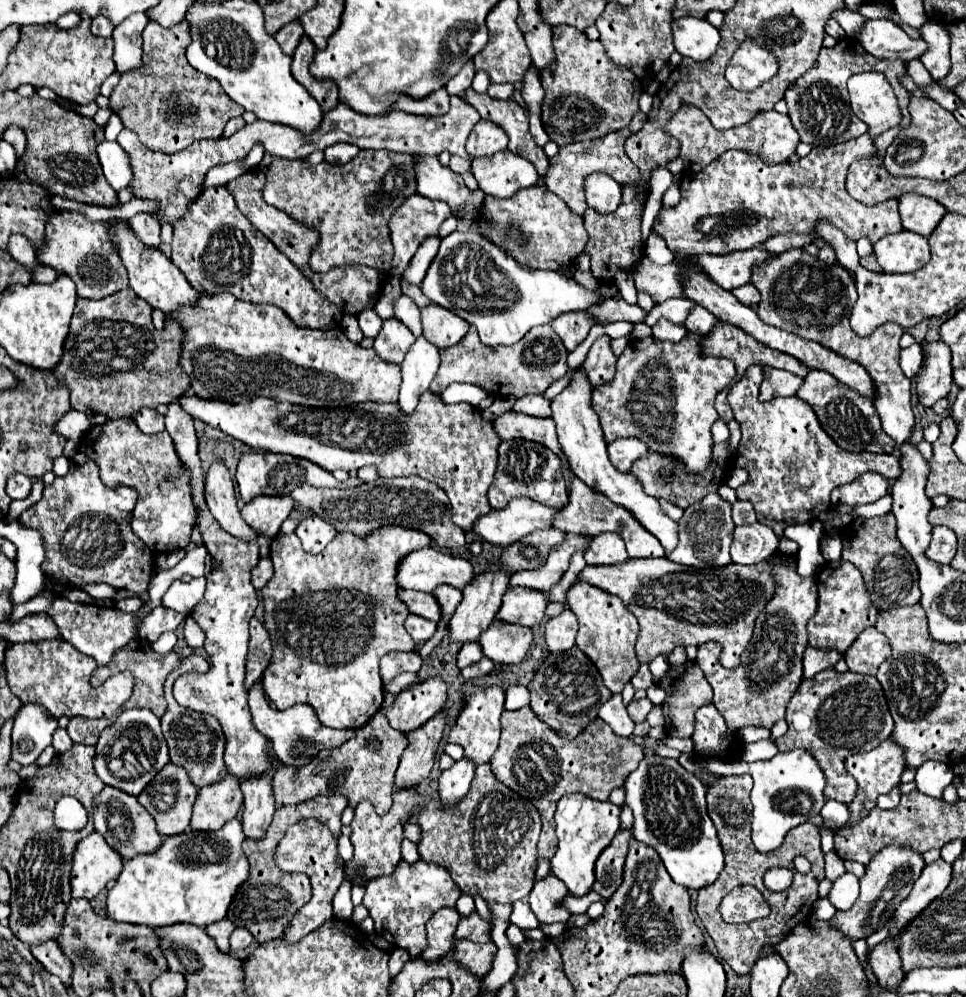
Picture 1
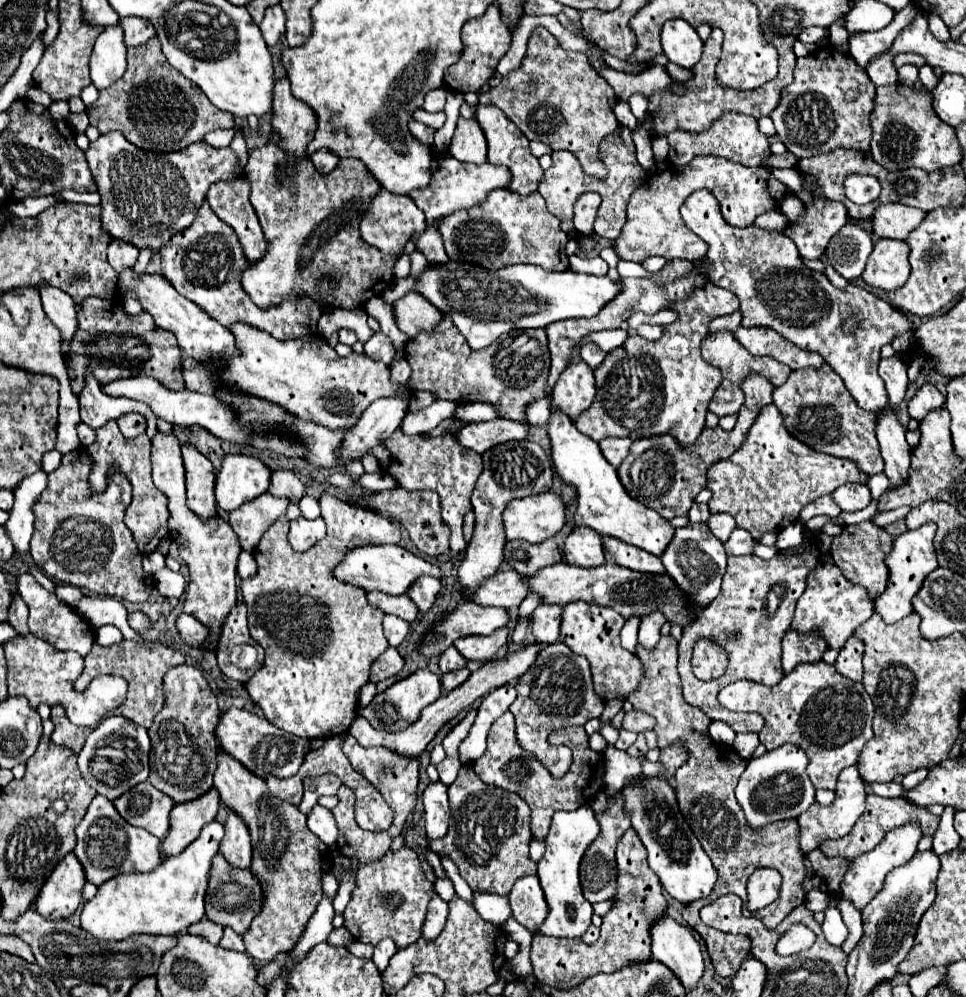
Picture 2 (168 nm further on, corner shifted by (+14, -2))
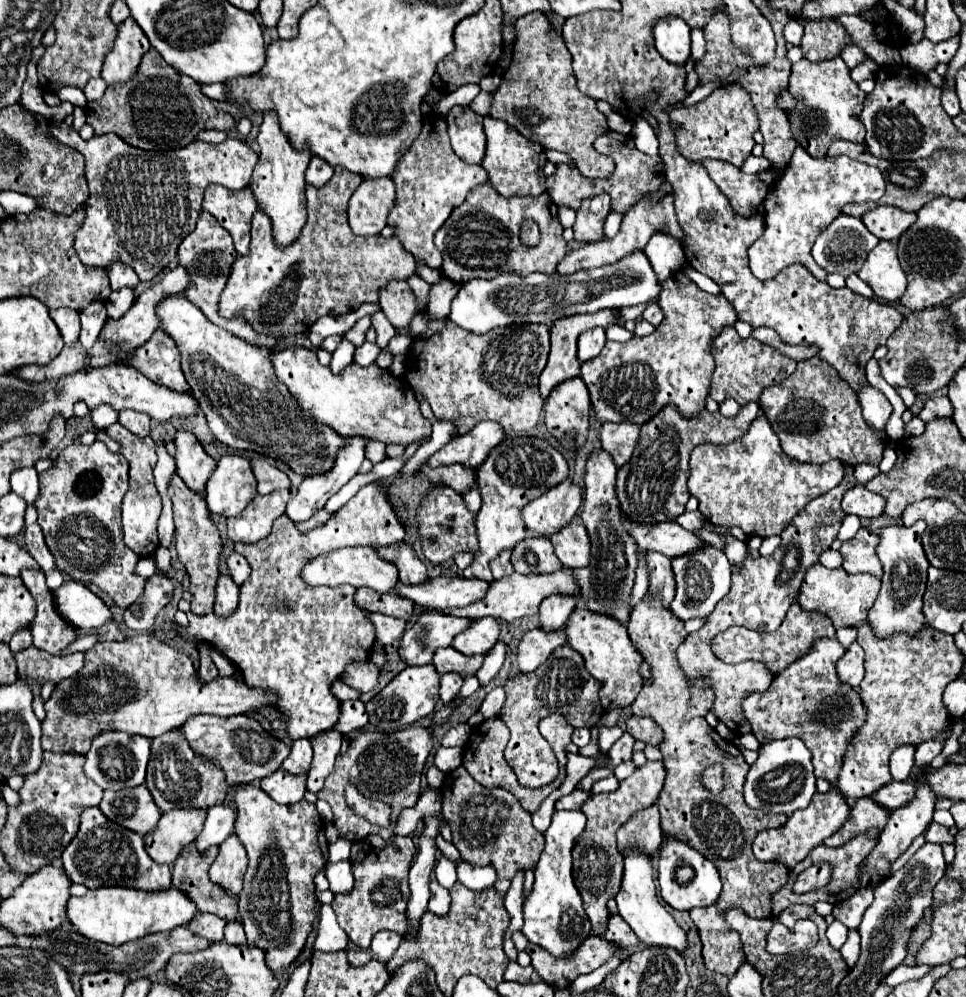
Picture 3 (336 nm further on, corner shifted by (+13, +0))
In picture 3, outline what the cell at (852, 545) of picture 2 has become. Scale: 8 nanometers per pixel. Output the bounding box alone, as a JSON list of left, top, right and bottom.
[840,528,882,578]

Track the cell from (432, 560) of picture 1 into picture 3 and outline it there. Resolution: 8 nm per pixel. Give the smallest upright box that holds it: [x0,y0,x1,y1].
[302,546,398,592]

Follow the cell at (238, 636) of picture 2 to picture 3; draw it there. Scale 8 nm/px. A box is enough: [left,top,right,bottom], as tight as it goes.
[214,574,238,616]

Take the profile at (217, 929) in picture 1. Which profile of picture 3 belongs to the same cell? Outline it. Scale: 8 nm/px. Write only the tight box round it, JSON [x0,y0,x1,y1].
[188,914,226,942]

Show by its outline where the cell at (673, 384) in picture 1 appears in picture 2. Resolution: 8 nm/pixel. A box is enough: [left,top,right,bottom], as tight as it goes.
[575,282,739,444]

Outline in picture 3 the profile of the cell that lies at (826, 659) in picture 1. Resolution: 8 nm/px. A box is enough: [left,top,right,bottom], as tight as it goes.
[712,602,836,674]

